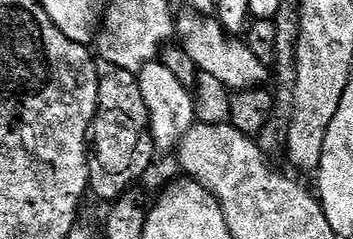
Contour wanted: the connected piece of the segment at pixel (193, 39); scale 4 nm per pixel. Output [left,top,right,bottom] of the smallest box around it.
[178,18,269,93]

